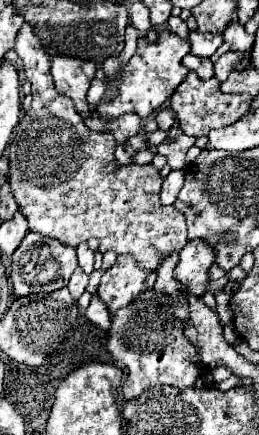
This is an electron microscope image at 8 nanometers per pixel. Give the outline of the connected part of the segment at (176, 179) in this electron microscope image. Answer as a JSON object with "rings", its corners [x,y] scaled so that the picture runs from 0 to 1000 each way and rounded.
{"rings":[[[656,393],[656,402],[633,411],[625,421],[625,444],[618,444],[618,462],[633,471],[664,471],[703,434],[710,421],[710,393]]]}

